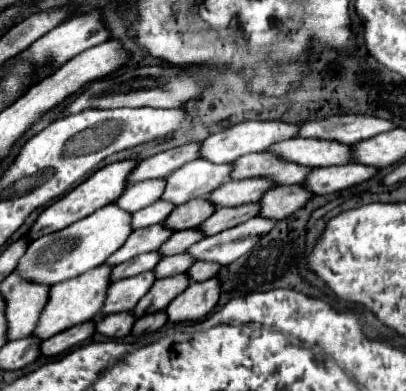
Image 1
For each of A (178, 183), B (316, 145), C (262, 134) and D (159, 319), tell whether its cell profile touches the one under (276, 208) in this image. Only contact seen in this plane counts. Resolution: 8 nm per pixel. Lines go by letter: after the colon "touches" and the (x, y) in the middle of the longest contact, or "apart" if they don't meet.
A: apart
B: apart
C: apart
D: apart

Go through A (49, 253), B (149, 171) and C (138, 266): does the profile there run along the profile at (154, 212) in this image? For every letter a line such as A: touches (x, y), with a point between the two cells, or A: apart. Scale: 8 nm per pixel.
A: touches (131, 221)
B: apart
C: apart

